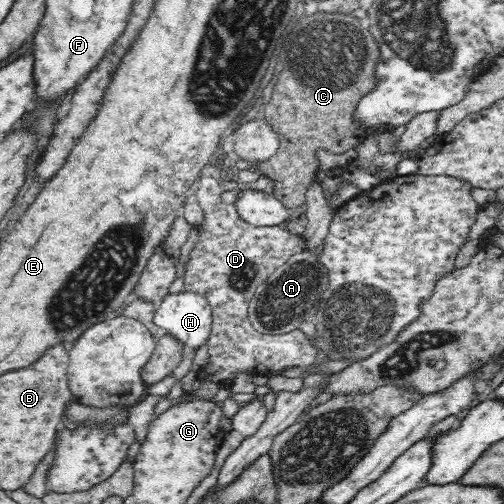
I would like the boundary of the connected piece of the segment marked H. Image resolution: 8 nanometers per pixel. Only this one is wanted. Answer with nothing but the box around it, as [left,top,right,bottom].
[153,292,212,352]

